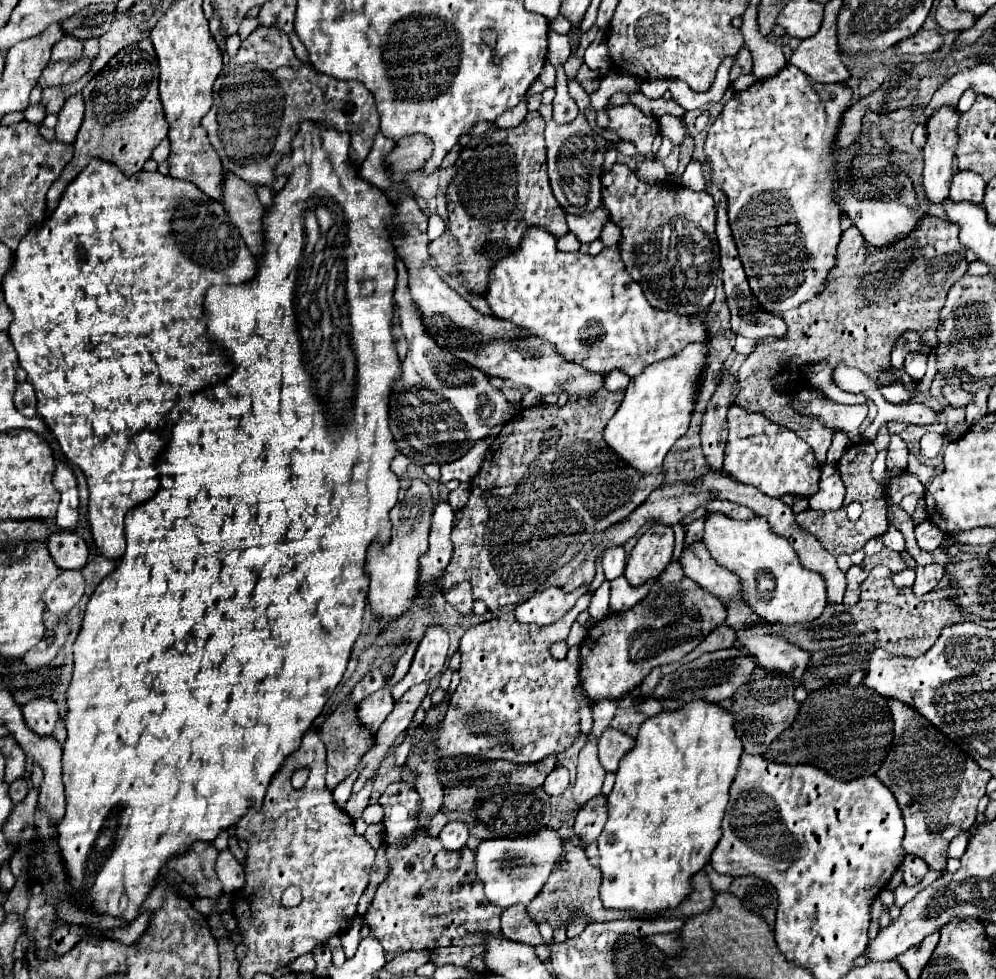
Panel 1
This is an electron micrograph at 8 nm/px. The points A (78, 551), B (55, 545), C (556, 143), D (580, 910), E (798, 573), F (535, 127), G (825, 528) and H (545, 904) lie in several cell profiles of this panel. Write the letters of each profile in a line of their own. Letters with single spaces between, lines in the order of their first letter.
A B
C
D H
E
F
G

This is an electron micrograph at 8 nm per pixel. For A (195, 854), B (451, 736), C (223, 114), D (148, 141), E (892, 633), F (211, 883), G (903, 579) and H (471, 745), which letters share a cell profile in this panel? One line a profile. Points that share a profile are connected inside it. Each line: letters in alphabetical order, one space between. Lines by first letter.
A F
B H
C
D
E
G

